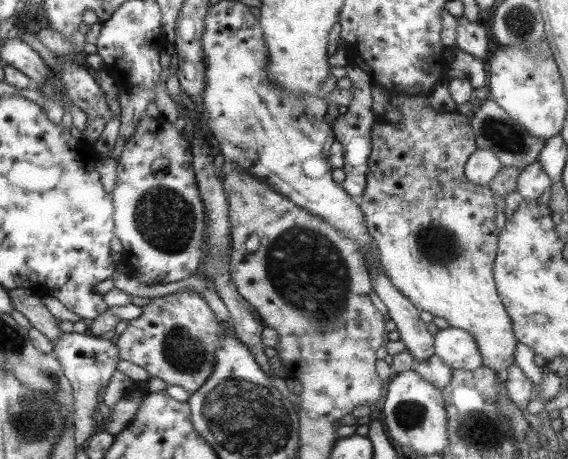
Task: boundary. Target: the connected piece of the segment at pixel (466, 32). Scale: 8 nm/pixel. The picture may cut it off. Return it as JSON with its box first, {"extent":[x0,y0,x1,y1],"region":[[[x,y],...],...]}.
{"extent":[456,16,488,61],"region":[[[456,16],[456,45],[466,53],[486,61],[488,57],[488,33],[479,22],[470,22],[465,16]]]}

